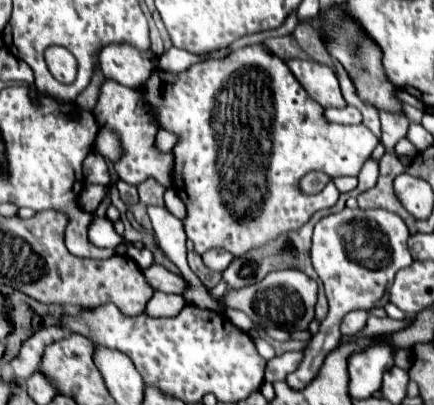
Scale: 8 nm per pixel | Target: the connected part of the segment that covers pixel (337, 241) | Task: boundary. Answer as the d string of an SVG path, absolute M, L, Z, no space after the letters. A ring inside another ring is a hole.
M344 209L336 215L328 215L318 221L312 237L312 265L324 283L330 311L320 325L320 331L312 337L304 349L304 359L296 371L286 377L288 387L304 389L320 371L326 353L340 343L340 323L350 311L384 307L388 303L390 279L394 281L396 271L408 267L412 257L406 249L410 231L406 223L386 209Z

